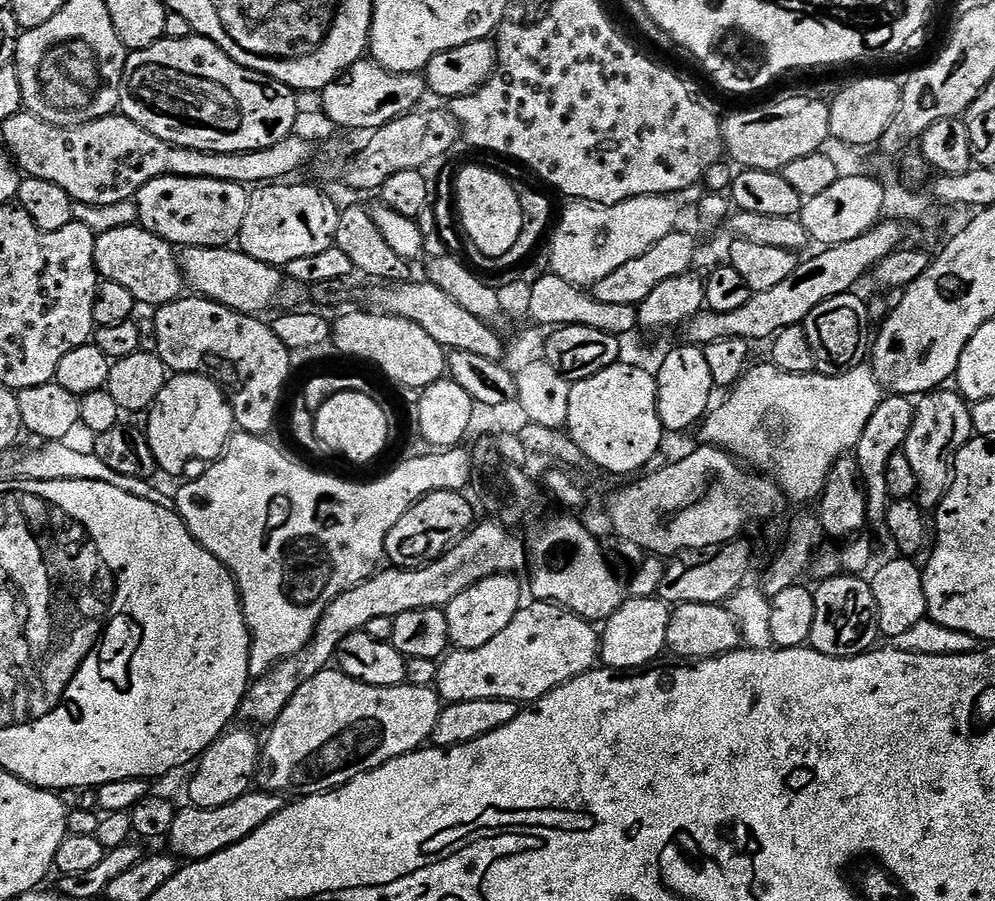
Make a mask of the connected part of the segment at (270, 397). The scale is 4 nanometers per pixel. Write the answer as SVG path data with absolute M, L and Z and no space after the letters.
M195 294L172 304L161 304L155 312L154 351L164 367L176 374L197 372L209 376L228 396L239 431L255 436L268 434L276 420L293 360L272 327L263 324L263 319L235 312Z

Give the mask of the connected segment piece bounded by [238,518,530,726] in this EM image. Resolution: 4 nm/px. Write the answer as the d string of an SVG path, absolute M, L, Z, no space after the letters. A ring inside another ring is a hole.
M488 518L485 521L485 524L477 523L469 528L467 536L456 541L431 564L425 564L422 568L385 567L369 580L363 580L358 586L334 598L305 648L280 664L275 664L265 676L249 683L248 693L240 704L239 719L248 726L271 726L282 714L282 710L286 710L290 698L298 694L300 687L335 661L342 638L365 631L373 618L395 618L398 614L406 614L406 610L447 609L449 602L458 598L462 590L474 586L474 582L482 582L482 578L520 574L523 568L525 571L530 560L525 541L521 537L519 540L512 533L515 531L509 530L495 519Z

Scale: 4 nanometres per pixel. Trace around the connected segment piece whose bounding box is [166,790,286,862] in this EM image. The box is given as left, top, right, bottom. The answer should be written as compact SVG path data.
M253 790L247 792L242 798L234 798L234 802L226 802L226 806L217 808L194 808L184 806L177 811L174 826L170 826L166 837L171 851L185 861L205 860L254 834L258 826L270 822L274 814L284 809L286 803L283 795L267 790Z

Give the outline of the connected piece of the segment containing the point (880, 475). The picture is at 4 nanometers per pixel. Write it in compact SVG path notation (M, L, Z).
M885 395L880 401L878 410L870 414L870 422L866 422L866 430L862 430L862 438L858 438L854 455L860 467L860 476L864 479L864 493L868 495L869 525L883 525L888 519L890 497L886 486L886 462L895 452L903 449L915 413L916 409L909 397Z

